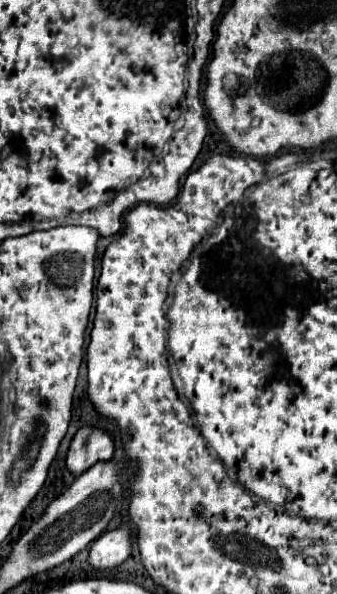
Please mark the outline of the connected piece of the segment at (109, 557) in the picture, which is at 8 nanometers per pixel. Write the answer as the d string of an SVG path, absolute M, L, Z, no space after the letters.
M117 528L103 532L89 550L89 564L97 570L109 570L119 566L127 556L131 554L131 542L129 542L129 530Z

